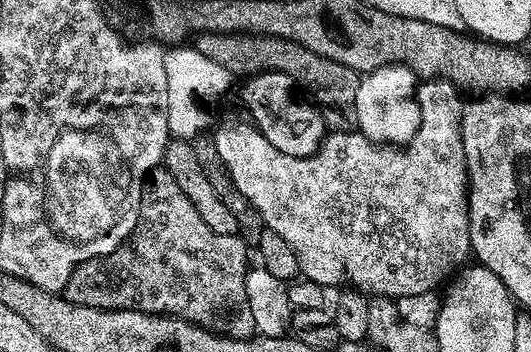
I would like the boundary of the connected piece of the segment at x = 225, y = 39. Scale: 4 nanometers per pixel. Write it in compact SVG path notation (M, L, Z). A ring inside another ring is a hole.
M203 34L196 37L195 46L199 54L211 58L211 62L219 62L219 66L237 78L248 78L259 72L287 74L293 79L294 85L319 109L326 129L335 132L354 131L355 90L359 90L361 81L361 76L355 70L339 62L331 62L331 58L323 58L315 54L315 50L307 50L307 46L299 46L299 42L274 36Z

